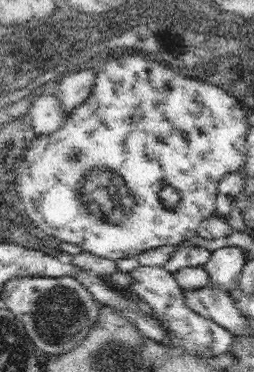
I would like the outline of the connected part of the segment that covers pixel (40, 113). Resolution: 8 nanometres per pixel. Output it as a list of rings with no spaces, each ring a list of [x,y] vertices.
[[[53,92],[35,98],[35,106],[31,106],[31,125],[35,136],[48,135],[59,130],[67,117],[65,112],[58,96]]]

